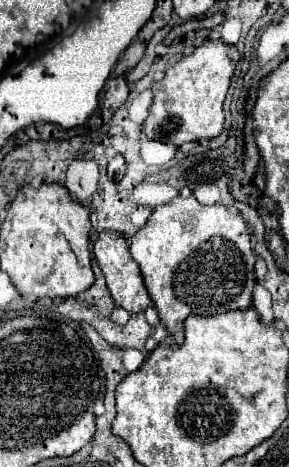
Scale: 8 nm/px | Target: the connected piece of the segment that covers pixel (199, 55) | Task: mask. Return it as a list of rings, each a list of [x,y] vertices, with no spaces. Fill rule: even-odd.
[[[219,38],[207,40],[197,46],[189,56],[175,62],[167,68],[165,78],[153,84],[153,106],[149,108],[149,116],[143,122],[143,132],[149,140],[169,142],[181,146],[191,140],[215,138],[223,132],[223,100],[229,88],[229,80],[239,62],[239,52],[235,46],[221,42]]]

